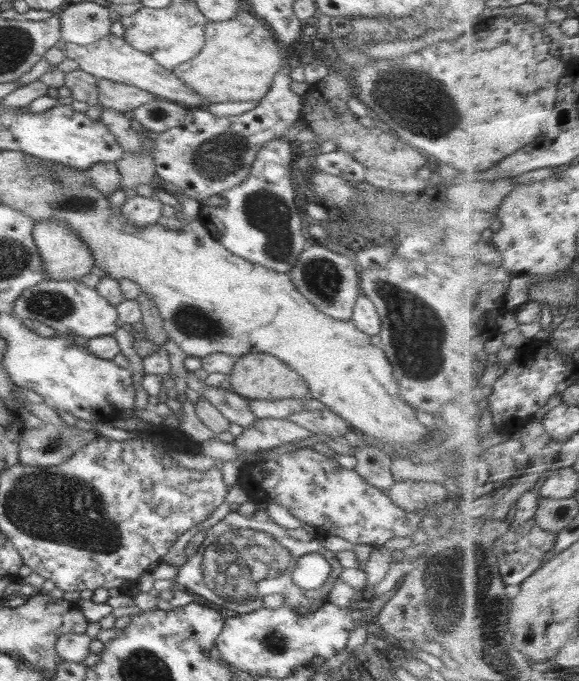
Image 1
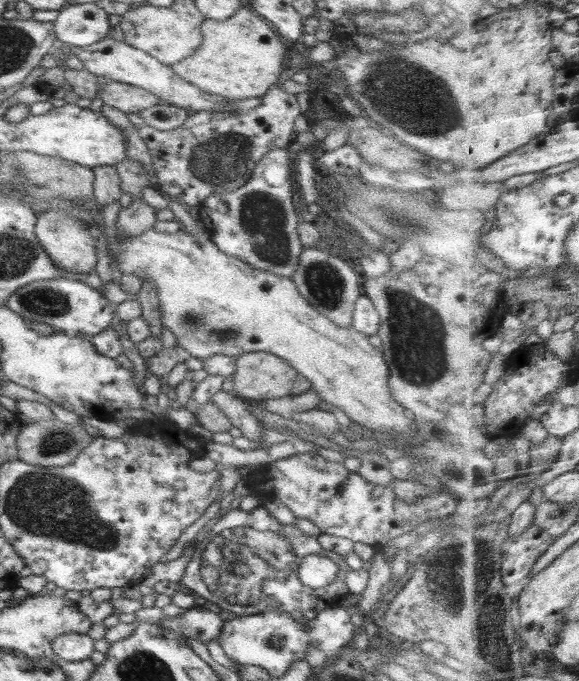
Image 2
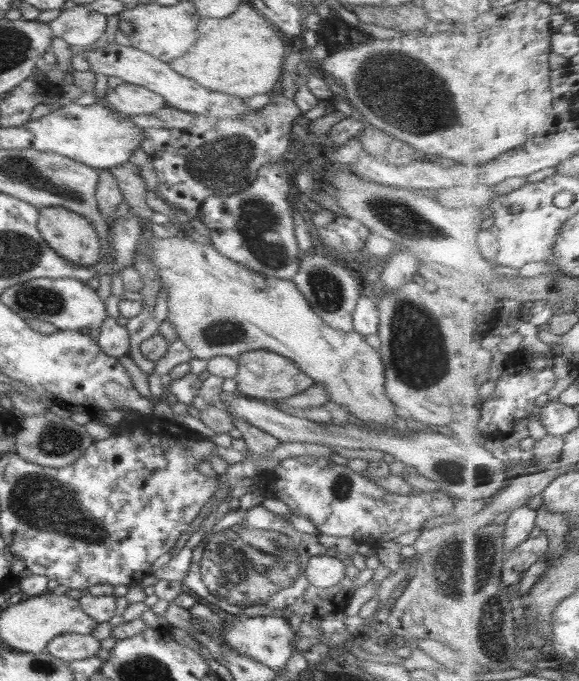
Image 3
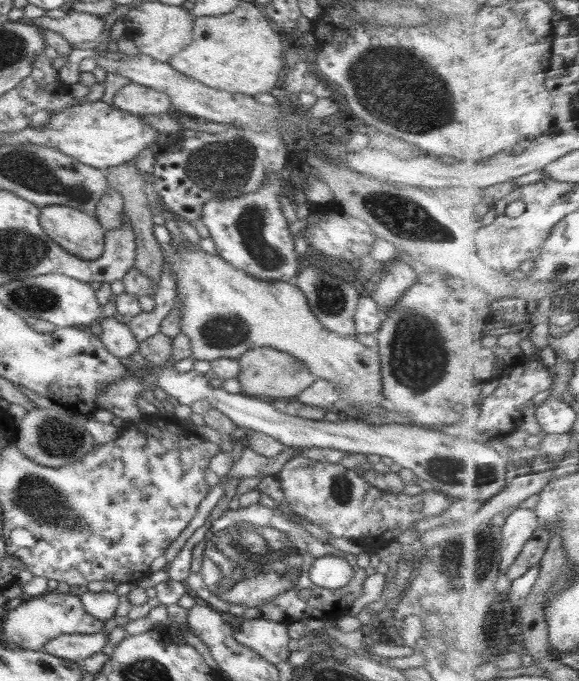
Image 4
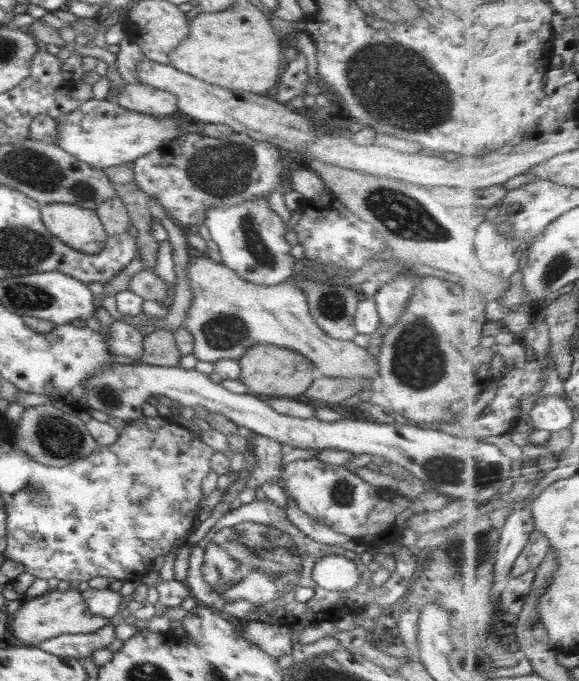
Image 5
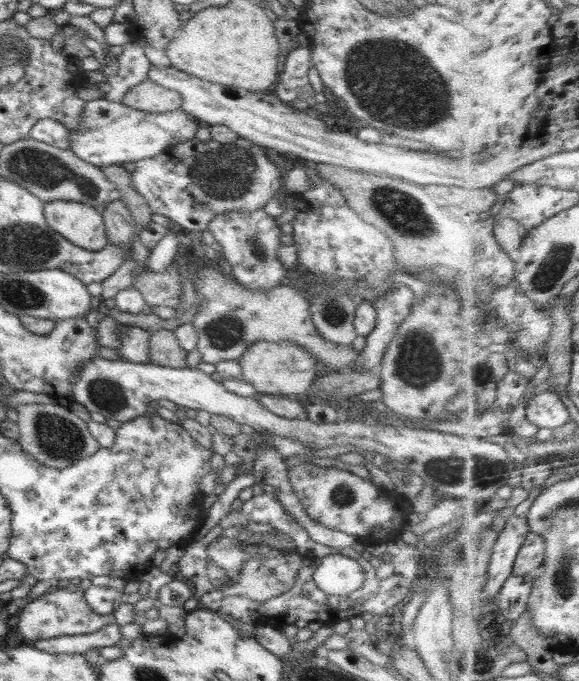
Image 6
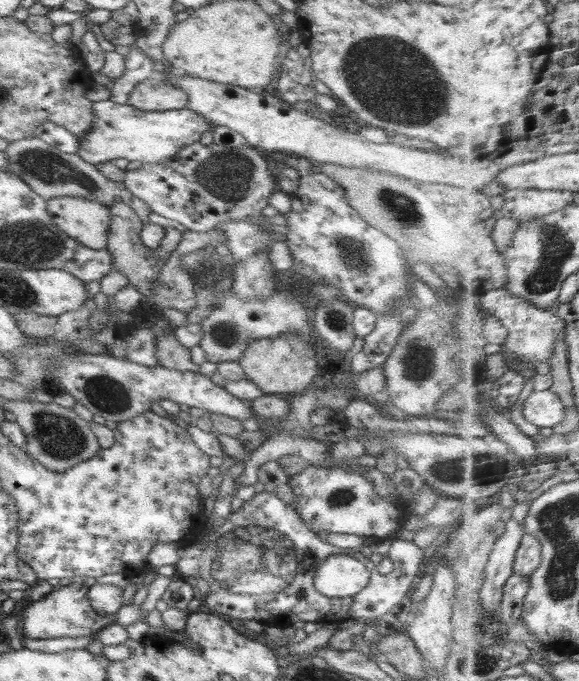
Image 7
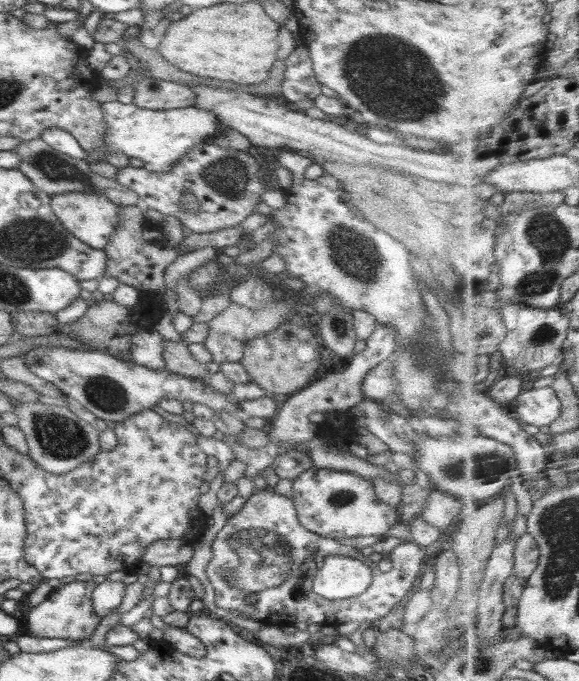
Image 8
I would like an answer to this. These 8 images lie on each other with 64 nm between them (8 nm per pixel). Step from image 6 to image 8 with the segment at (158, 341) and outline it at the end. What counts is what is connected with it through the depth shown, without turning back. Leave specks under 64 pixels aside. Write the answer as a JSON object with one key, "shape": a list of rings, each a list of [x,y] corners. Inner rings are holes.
{"shape":[[[164,339],[162,344],[164,344],[162,358],[164,358],[166,370],[190,377],[191,380],[208,381],[208,376],[210,375],[206,364],[194,360],[185,343]]]}

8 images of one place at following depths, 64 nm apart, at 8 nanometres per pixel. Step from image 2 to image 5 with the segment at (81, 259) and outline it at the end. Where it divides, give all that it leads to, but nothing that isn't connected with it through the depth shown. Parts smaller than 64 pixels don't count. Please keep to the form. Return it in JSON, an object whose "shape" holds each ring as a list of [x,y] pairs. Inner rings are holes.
{"shape":[[[52,202],[40,206],[40,216],[48,232],[72,250],[84,254],[98,254],[108,241],[101,220],[90,208]]]}

